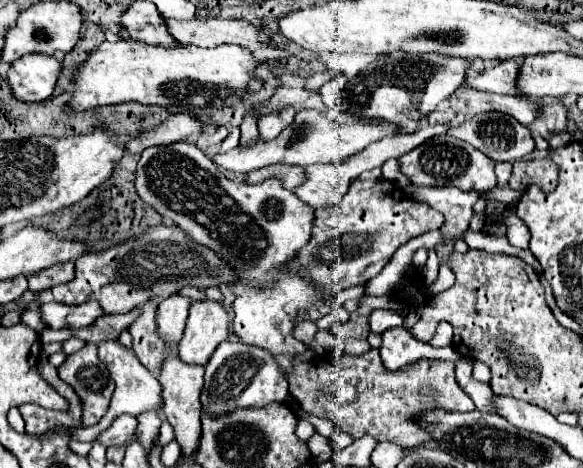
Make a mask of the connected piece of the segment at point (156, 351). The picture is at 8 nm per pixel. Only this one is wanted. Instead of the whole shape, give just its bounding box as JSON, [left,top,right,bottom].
[130,298,164,374]

